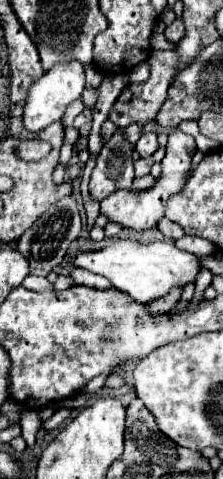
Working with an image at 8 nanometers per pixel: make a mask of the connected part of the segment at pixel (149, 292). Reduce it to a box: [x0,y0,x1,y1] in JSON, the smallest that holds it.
[74,239,202,303]

